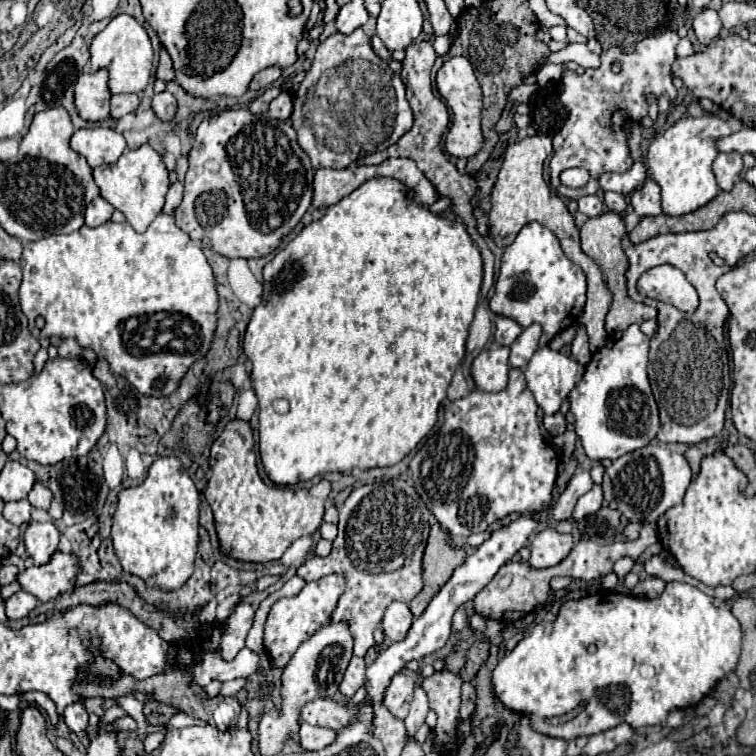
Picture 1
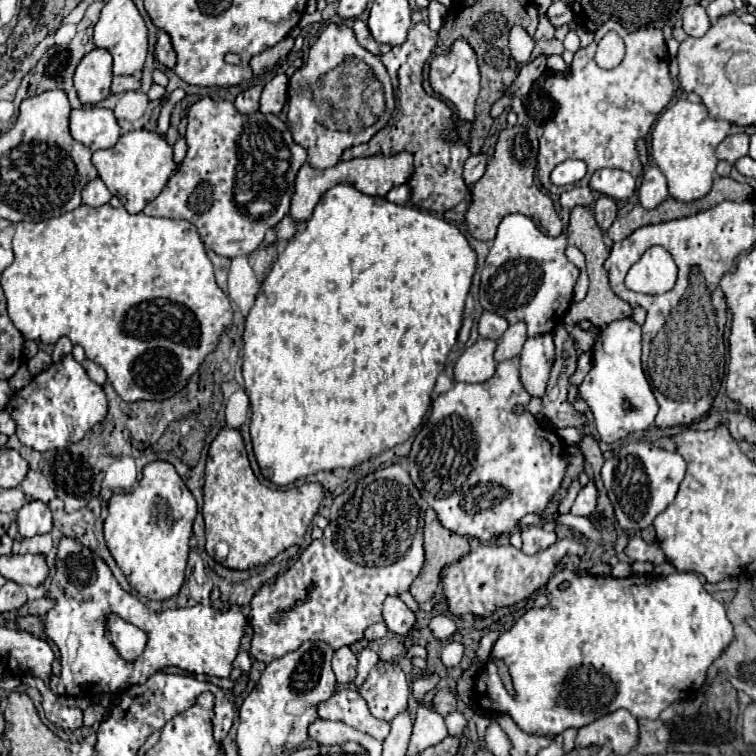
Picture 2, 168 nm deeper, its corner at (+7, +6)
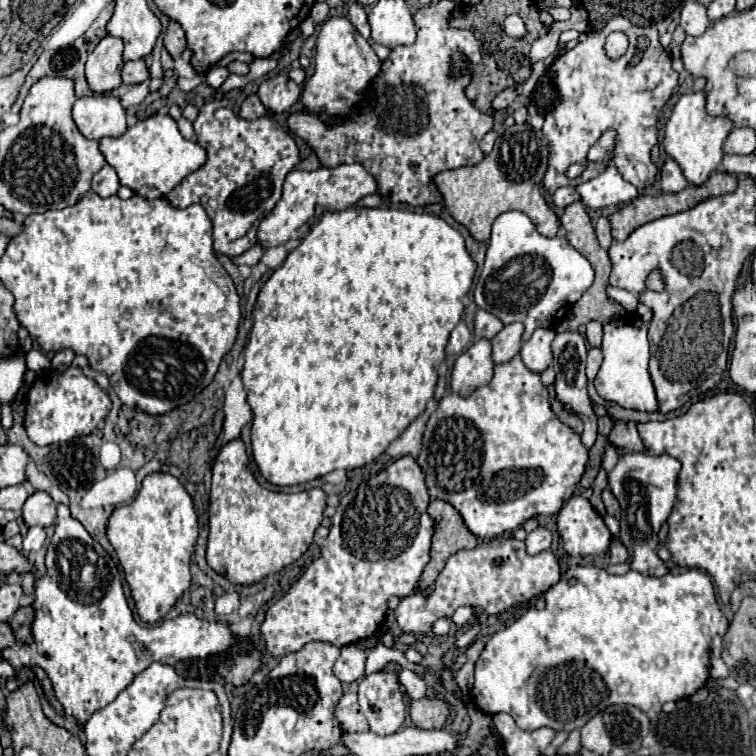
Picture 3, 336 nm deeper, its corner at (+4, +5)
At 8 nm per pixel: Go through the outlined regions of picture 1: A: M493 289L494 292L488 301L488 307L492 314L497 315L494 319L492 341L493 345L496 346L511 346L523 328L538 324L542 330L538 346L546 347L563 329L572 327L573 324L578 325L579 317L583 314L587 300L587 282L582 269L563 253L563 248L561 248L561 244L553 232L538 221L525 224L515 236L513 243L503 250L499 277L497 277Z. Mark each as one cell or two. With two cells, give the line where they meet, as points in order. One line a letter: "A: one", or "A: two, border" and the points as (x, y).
A: two, border (497, 316), (508, 316), (522, 328)

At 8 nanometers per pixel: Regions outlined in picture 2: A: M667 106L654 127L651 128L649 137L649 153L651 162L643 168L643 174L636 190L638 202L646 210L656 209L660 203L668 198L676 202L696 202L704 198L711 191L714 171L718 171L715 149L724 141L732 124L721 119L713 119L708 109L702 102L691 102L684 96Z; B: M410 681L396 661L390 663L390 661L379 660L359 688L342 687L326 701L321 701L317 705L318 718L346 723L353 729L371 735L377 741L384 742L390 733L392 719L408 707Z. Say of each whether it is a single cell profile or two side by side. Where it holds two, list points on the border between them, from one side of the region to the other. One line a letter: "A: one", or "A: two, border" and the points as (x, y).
A: two, border (651, 162), (663, 174), (669, 197)
B: two, border (357, 688), (356, 690), (367, 704), (369, 711), (374, 716), (390, 722)

